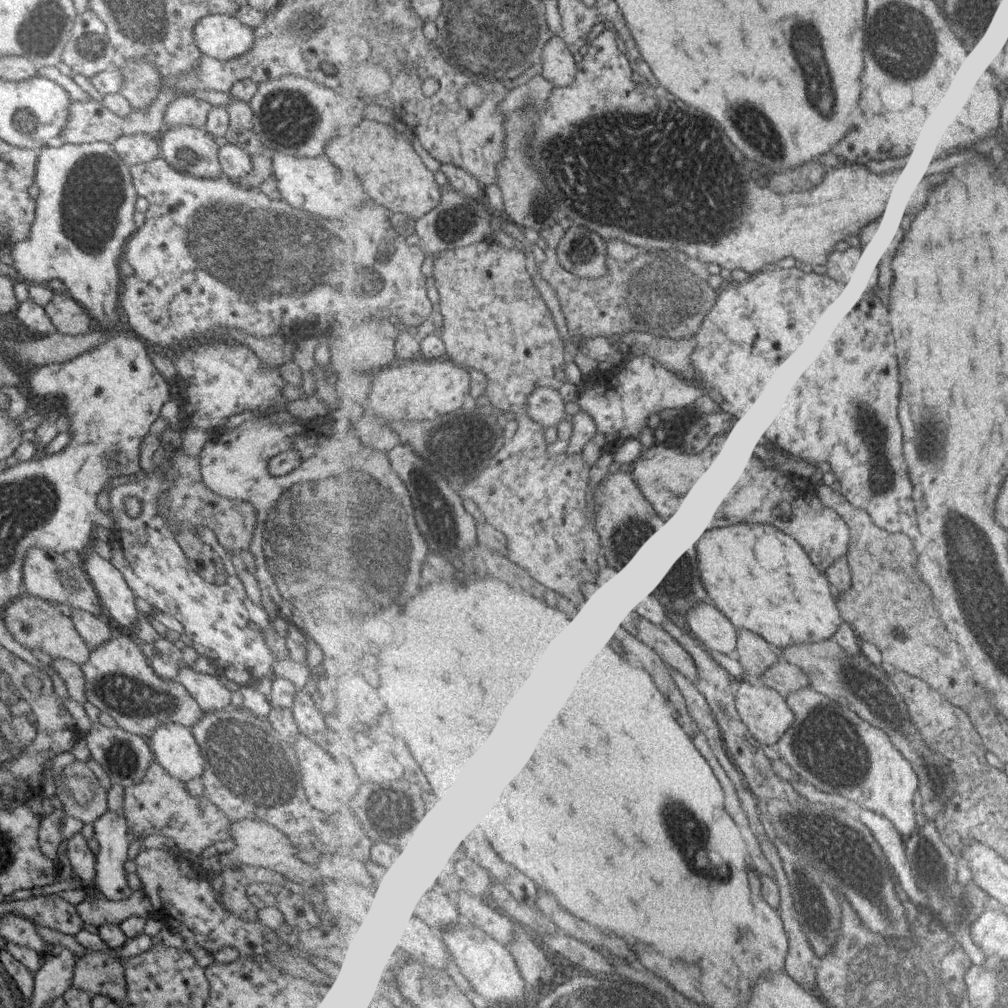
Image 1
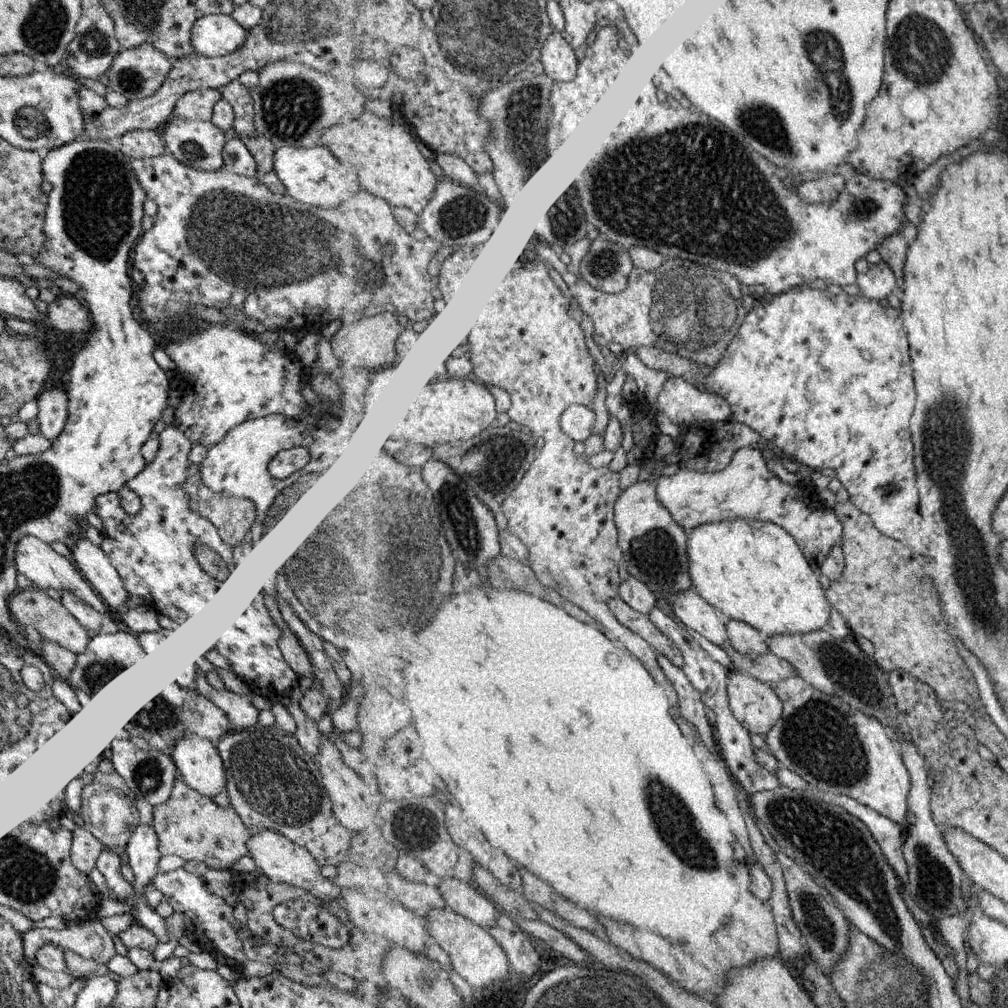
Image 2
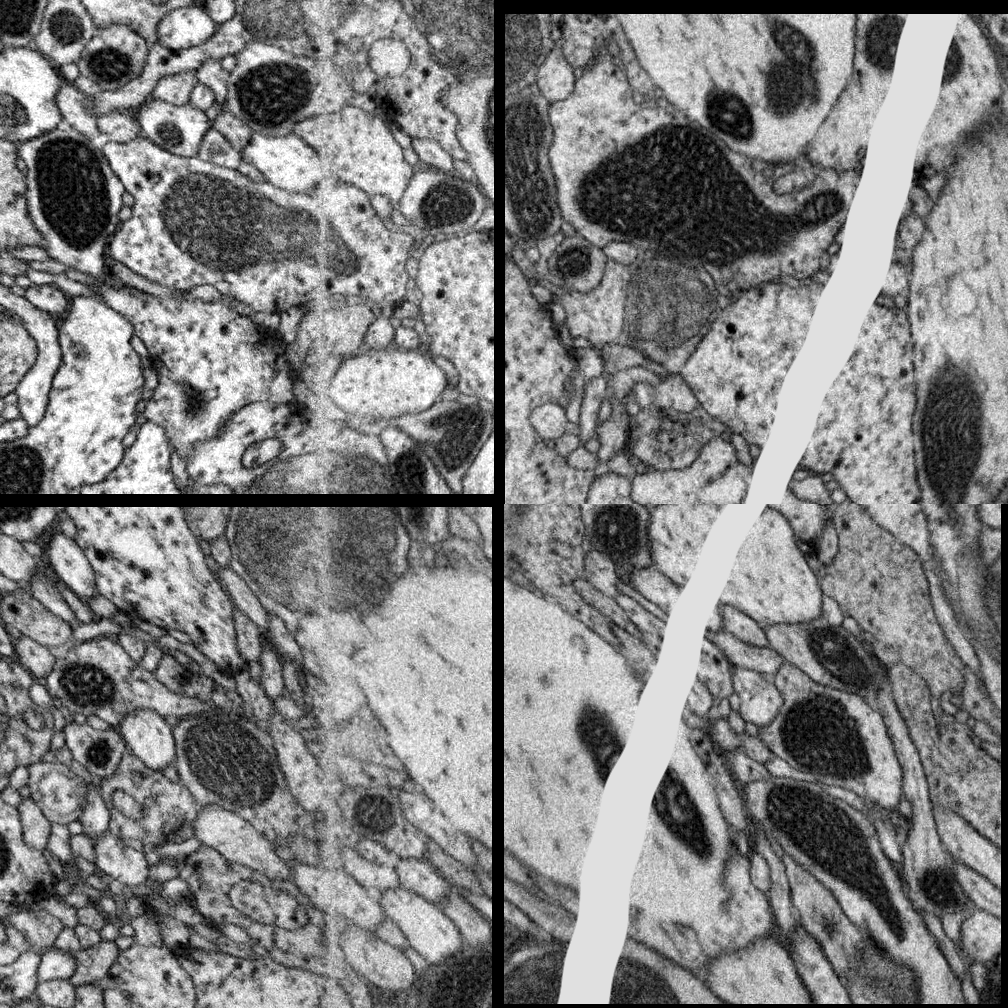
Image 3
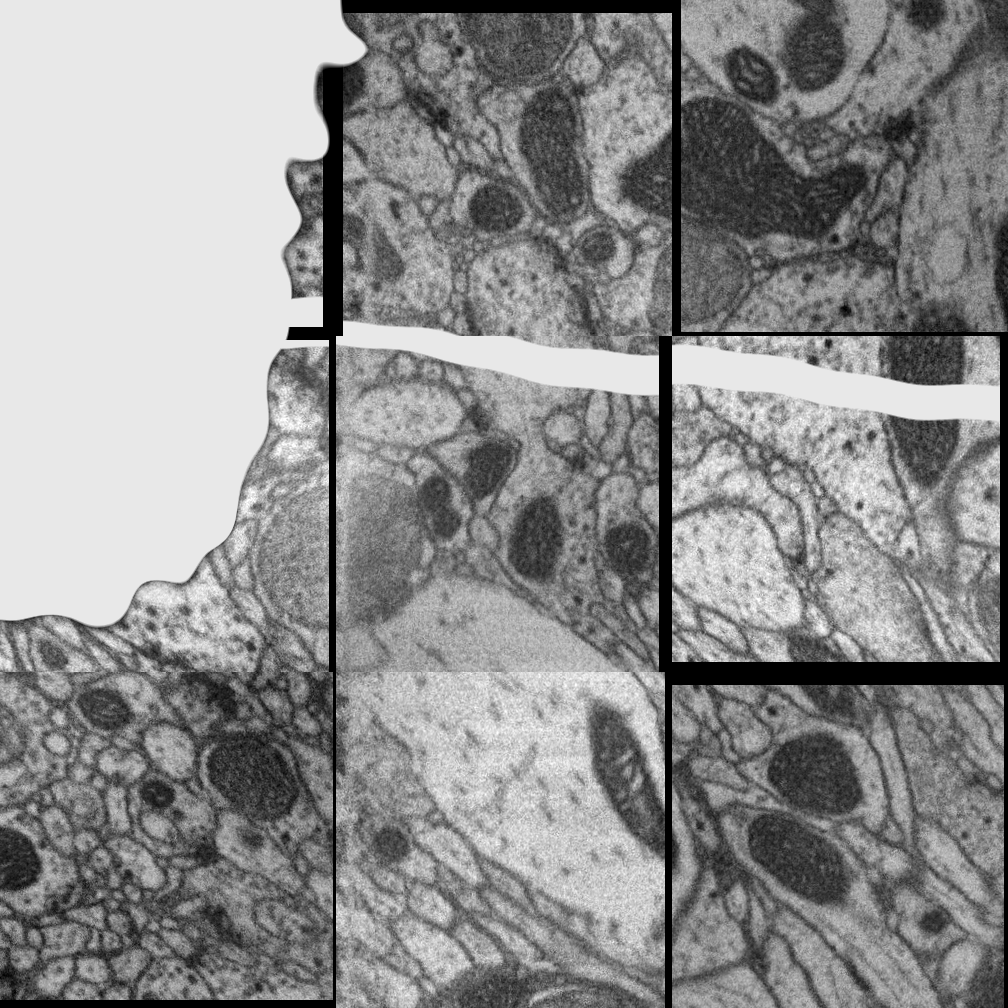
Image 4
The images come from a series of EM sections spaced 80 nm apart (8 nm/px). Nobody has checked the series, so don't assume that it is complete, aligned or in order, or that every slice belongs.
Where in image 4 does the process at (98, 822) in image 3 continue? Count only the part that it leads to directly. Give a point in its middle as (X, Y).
(114, 798)

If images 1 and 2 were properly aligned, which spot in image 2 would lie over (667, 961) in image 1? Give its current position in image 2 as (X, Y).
(656, 956)

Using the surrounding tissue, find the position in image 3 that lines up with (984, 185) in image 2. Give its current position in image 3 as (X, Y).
(994, 194)

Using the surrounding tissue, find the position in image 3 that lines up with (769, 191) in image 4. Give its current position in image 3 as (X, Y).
(741, 220)

